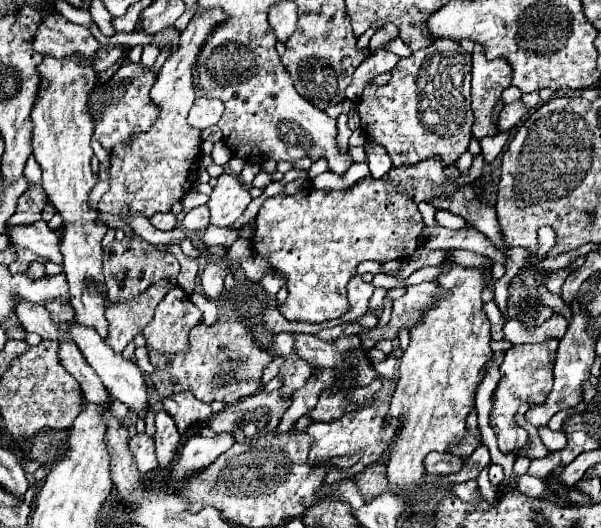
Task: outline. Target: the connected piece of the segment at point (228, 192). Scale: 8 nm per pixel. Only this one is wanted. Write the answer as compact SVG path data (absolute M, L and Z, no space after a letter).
M224 172L212 188L210 200L206 204L210 208L210 224L230 226L244 214L250 200L252 198L248 194L248 188L236 176Z

